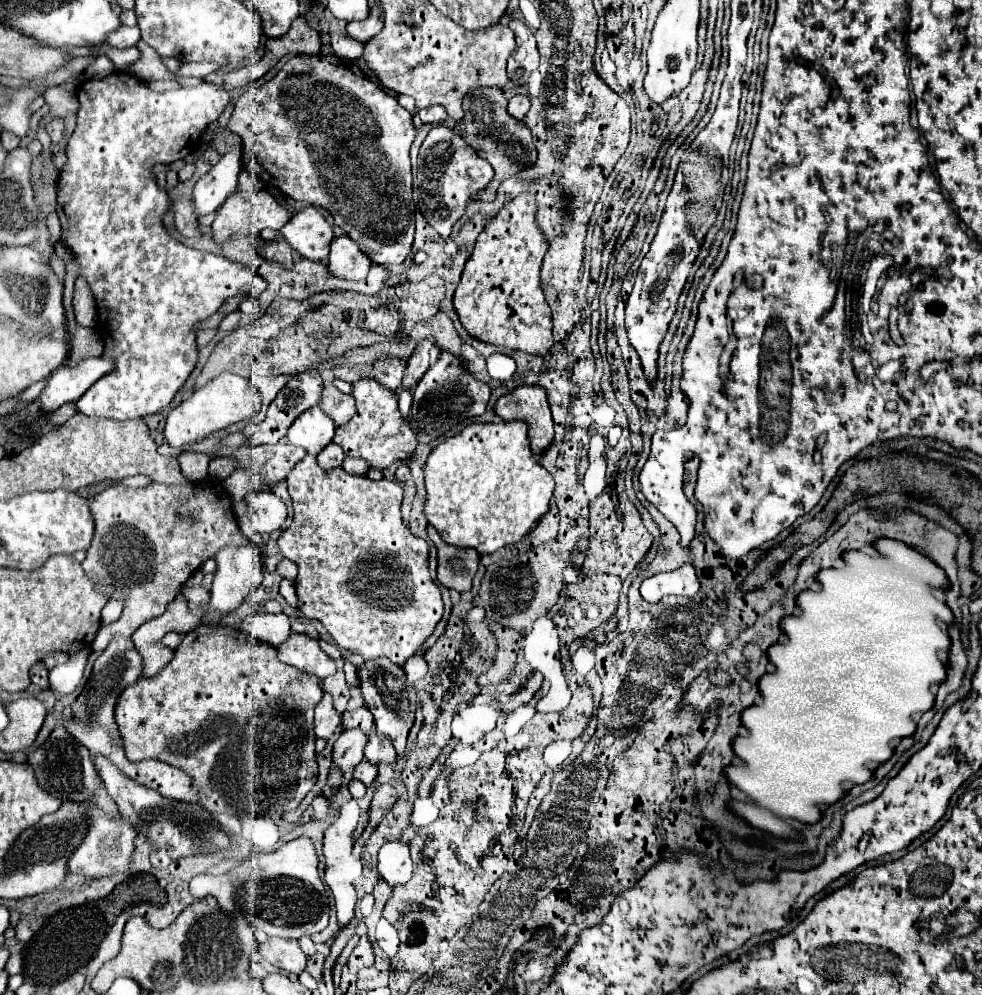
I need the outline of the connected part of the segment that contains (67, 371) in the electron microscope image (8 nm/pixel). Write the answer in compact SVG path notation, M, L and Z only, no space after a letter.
M101 356L87 358L77 366L63 364L51 374L45 390L41 392L39 396L41 408L45 412L51 412L67 402L77 402L89 390L89 386L95 384L107 372L111 372L113 366L115 364L111 360L105 360Z

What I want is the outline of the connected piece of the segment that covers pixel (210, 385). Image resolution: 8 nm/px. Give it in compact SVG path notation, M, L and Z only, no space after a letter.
M223 372L211 382L207 382L203 388L195 390L189 400L181 402L177 408L169 412L167 424L165 424L165 438L173 448L181 448L197 440L203 440L217 430L225 430L231 424L249 420L259 410L261 410L259 390L247 378L231 374L231 372Z

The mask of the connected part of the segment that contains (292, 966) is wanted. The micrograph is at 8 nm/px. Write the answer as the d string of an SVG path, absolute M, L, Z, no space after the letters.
M271 938L269 942L259 944L259 954L289 974L301 974L307 964L307 956L301 952L297 940Z

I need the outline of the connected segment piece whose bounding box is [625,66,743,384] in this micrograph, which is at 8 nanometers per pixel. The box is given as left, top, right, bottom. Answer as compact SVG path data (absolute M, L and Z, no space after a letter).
M735 66L727 72L711 122L695 136L689 150L681 156L657 236L637 270L633 292L625 306L625 328L631 346L641 358L643 374L649 384L655 384L657 380L659 346L677 310L677 298L699 254L701 242L717 218L717 208L721 208L721 188L725 188L725 180L729 180L729 144L733 142L739 116L741 74L743 66Z

